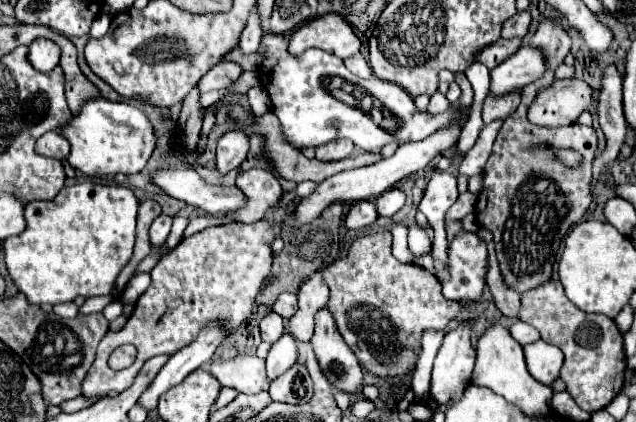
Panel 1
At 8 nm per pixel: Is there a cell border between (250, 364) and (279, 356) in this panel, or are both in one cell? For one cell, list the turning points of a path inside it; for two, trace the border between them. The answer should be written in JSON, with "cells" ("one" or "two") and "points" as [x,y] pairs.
{"cells":"two","points":[[265,359],[266,371],[271,382]]}

